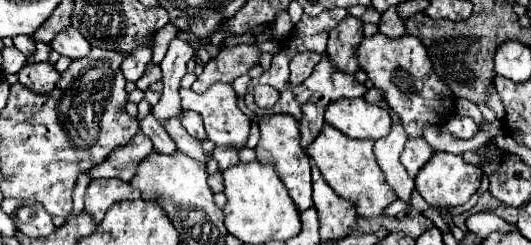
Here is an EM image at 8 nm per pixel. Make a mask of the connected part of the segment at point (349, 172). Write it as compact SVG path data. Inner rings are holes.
M325 124L321 134L315 138L315 142L307 148L307 154L317 162L323 178L327 184L345 200L353 202L357 208L357 214L361 218L377 218L383 214L383 210L397 198L393 188L387 184L377 158L373 154L373 142L371 140L353 140L345 136L343 132L335 130L333 126Z

